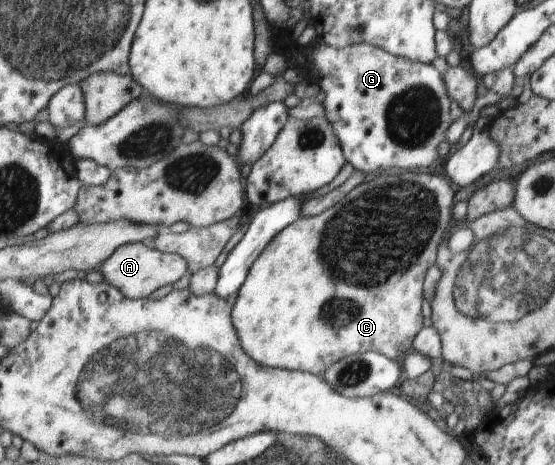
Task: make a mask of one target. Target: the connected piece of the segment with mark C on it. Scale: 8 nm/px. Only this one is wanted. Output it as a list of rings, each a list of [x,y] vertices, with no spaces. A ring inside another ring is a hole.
[[[388,171],[379,173],[366,179],[349,191],[336,205],[318,215],[300,217],[294,223],[288,225],[272,238],[266,245],[258,259],[254,261],[248,270],[244,283],[240,286],[231,301],[232,323],[238,333],[242,349],[260,365],[272,368],[284,368],[300,370],[312,373],[312,375],[324,375],[324,371],[346,356],[361,354],[367,351],[375,351],[388,357],[388,359],[400,360],[400,358],[413,347],[413,341],[424,325],[422,285],[428,268],[436,263],[438,248],[444,231],[448,229],[452,219],[452,209],[455,191],[452,183],[444,175],[434,173],[413,173],[412,171]]]

